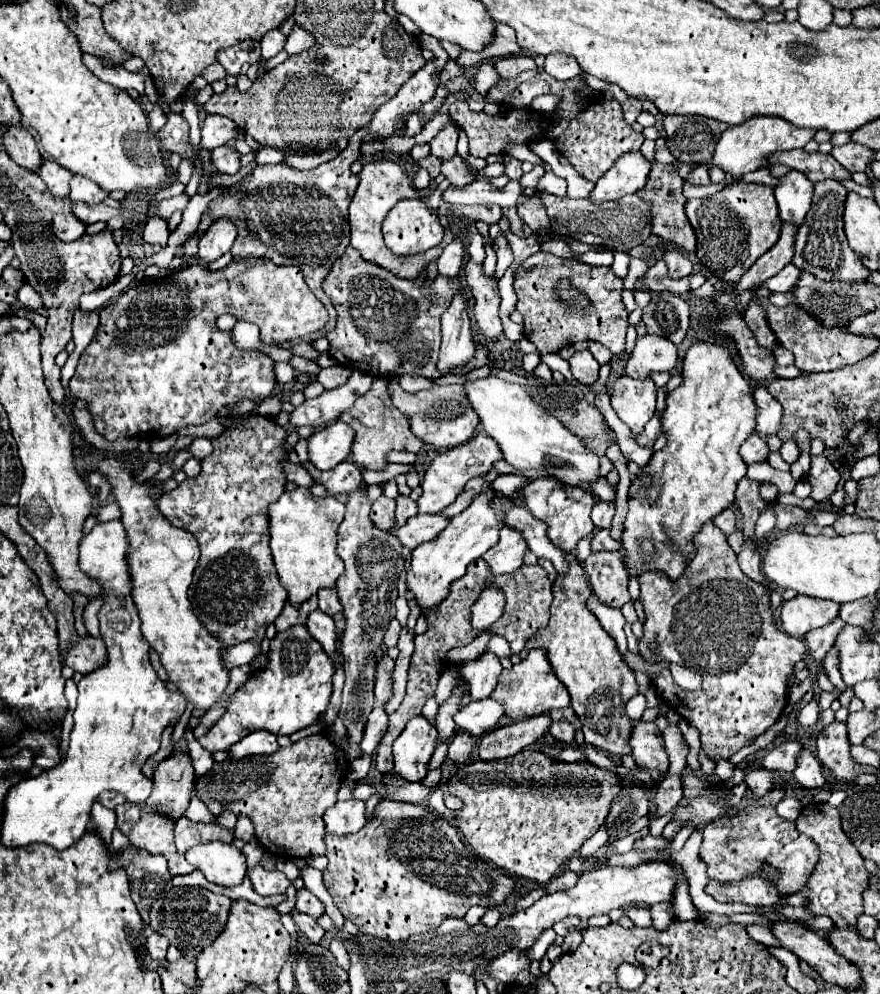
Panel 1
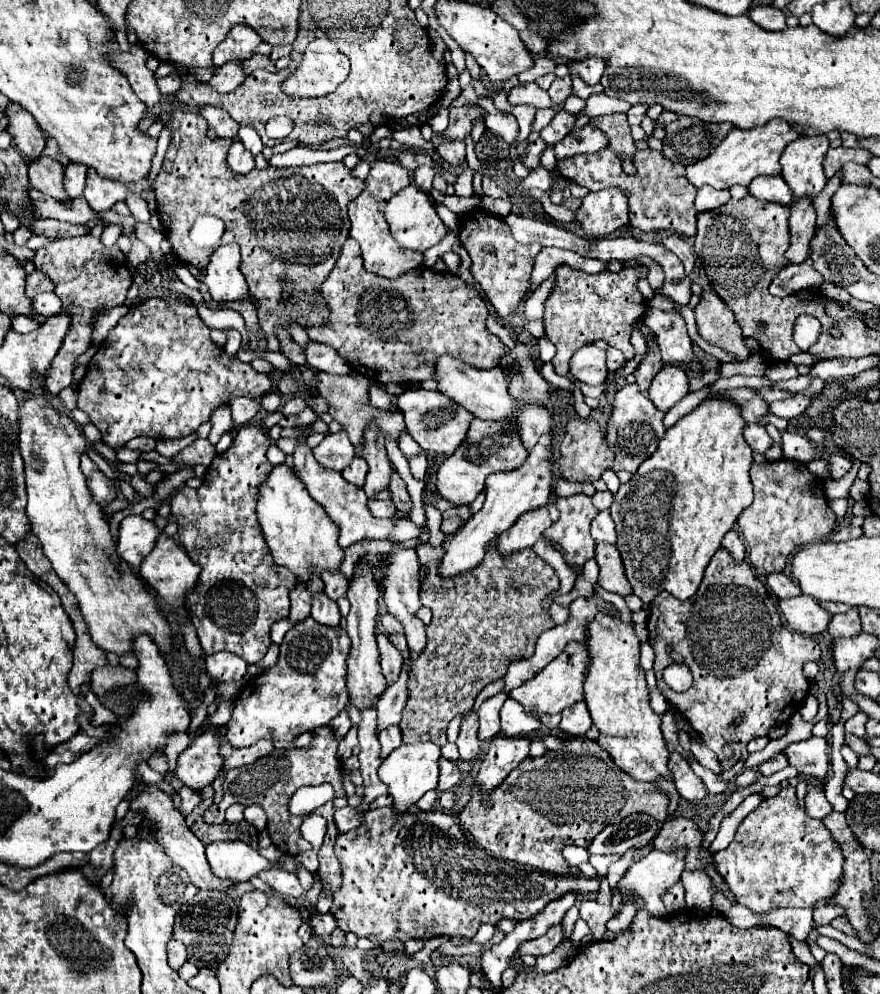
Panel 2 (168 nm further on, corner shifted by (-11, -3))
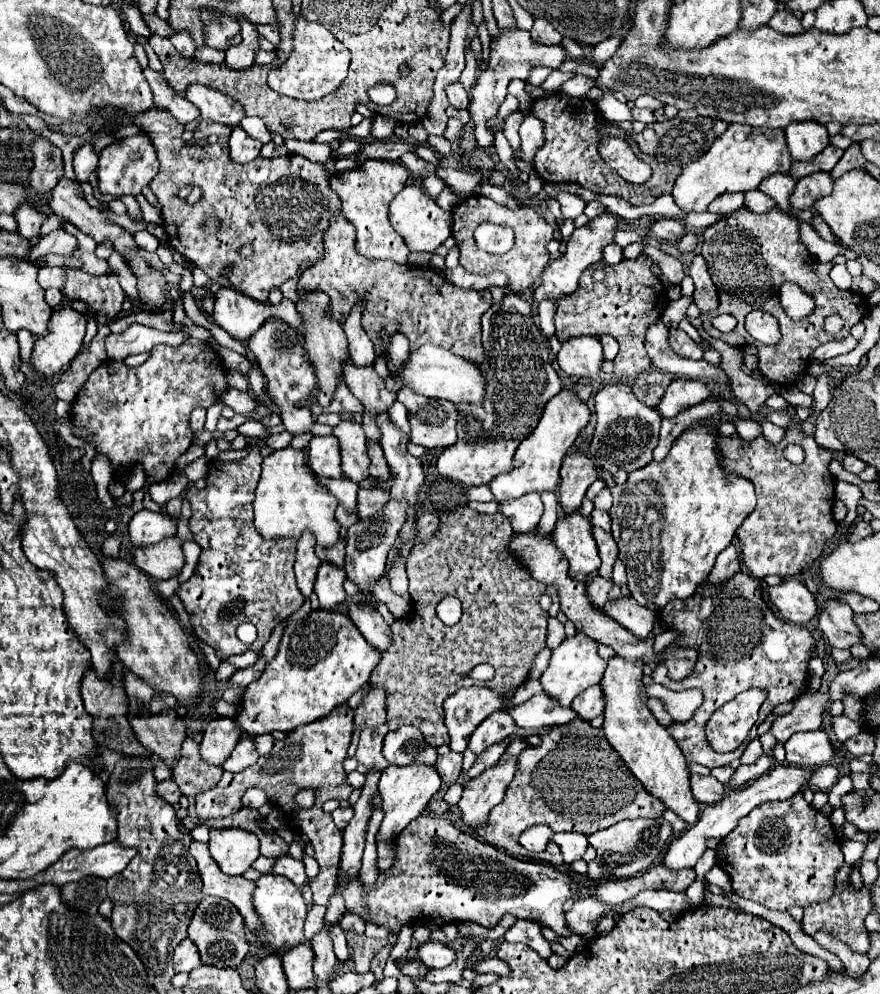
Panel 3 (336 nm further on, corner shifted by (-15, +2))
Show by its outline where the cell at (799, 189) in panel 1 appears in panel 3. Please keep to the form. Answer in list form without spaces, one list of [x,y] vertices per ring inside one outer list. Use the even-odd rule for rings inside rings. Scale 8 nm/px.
[[[802,121],[800,125],[788,125],[786,143],[796,163],[808,163],[828,147],[828,131],[824,125],[816,125],[816,121]]]

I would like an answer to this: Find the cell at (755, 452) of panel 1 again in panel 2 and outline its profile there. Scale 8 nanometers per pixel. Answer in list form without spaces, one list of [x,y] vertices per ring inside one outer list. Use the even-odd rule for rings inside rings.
[[[746,424],[744,440],[748,442],[748,446],[752,446],[752,450],[756,450],[760,454],[764,454],[772,446],[772,438],[766,434],[764,426],[760,426],[760,424]]]

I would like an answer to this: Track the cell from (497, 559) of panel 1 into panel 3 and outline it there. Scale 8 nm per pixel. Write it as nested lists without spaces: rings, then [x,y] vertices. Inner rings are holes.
[[[526,493],[518,501],[506,501],[500,511],[508,517],[514,533],[532,533],[544,513],[540,493]]]

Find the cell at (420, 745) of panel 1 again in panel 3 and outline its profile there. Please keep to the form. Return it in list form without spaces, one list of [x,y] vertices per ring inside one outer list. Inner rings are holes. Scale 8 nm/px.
[[[412,763],[412,765],[388,765],[380,777],[378,789],[380,795],[384,799],[382,809],[384,809],[384,821],[380,825],[380,831],[376,835],[376,843],[378,843],[378,869],[384,871],[388,869],[388,865],[392,865],[392,837],[396,837],[396,833],[400,833],[400,829],[404,829],[410,821],[414,821],[414,817],[418,817],[428,801],[434,797],[434,793],[440,789],[442,779],[436,771],[434,765],[426,765],[426,763]]]

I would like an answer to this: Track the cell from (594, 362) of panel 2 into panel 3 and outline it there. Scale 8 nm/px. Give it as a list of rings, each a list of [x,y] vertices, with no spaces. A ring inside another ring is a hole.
[[[574,337],[568,343],[562,343],[562,349],[556,357],[562,371],[582,379],[596,379],[602,371],[604,353],[598,337]]]

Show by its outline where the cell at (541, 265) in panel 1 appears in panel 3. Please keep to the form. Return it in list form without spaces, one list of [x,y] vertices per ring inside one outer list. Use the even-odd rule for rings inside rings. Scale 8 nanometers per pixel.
[[[640,255],[618,265],[606,265],[604,261],[598,261],[598,265],[586,269],[586,279],[582,279],[572,295],[554,299],[554,325],[558,341],[564,343],[580,335],[612,335],[620,343],[620,351],[614,359],[614,375],[634,379],[644,373],[650,367],[650,359],[644,349],[644,331],[648,325],[660,319],[668,305],[666,289],[662,281],[652,275],[650,265],[652,259]],[[596,269],[602,269],[606,273],[602,281],[594,281],[592,275]]]

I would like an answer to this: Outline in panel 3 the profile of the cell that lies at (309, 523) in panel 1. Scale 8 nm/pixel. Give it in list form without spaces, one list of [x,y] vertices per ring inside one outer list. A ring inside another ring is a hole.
[[[286,447],[282,451],[274,451],[264,459],[254,499],[254,521],[264,539],[298,541],[302,533],[310,529],[316,537],[316,543],[324,549],[330,549],[340,539],[340,523],[336,521],[334,511],[336,497],[324,493],[324,489],[316,485],[316,479],[308,469],[304,453],[300,449]]]

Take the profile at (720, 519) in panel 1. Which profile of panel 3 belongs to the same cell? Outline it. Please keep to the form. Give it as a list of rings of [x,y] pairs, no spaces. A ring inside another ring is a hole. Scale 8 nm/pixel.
[[[730,543],[718,557],[716,557],[716,565],[712,569],[712,573],[708,575],[710,583],[722,583],[726,581],[728,577],[732,577],[732,573],[740,571],[740,557],[738,557],[738,551],[734,547],[734,543]]]

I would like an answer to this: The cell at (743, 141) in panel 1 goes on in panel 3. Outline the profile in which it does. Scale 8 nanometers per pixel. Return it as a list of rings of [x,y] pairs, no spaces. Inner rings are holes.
[[[732,123],[726,133],[718,137],[710,151],[700,159],[688,163],[682,175],[674,183],[674,201],[682,211],[706,211],[708,203],[716,195],[732,191],[750,191],[760,185],[760,181],[772,173],[788,173],[792,167],[792,157],[786,147],[784,129],[758,129],[750,125]]]

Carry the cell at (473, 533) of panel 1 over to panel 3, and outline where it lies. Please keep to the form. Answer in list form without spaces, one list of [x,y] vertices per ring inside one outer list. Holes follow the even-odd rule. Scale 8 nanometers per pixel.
[[[562,389],[556,397],[552,397],[548,401],[548,405],[544,407],[538,427],[518,445],[514,459],[512,459],[512,465],[514,465],[512,471],[496,477],[496,481],[490,483],[490,489],[496,497],[496,501],[500,503],[500,501],[516,499],[516,497],[522,497],[532,491],[538,491],[538,493],[554,491],[556,485],[560,483],[562,459],[568,453],[568,449],[574,445],[578,433],[588,423],[588,419],[590,419],[590,409],[576,393]]]

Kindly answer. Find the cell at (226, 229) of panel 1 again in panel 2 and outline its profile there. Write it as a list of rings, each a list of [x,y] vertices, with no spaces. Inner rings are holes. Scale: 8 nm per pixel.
[[[236,244],[220,246],[206,266],[204,282],[210,288],[210,296],[214,302],[230,302],[230,300],[246,300],[252,302],[248,296],[248,286],[242,276],[240,268],[240,248]]]

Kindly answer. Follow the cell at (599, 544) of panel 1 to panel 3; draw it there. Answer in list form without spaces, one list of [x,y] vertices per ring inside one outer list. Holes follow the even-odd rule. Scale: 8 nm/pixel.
[[[594,509],[594,511],[592,511],[592,525],[594,525],[594,527],[600,527],[600,529],[610,531],[610,515],[608,515],[608,513],[604,513],[604,511]]]

